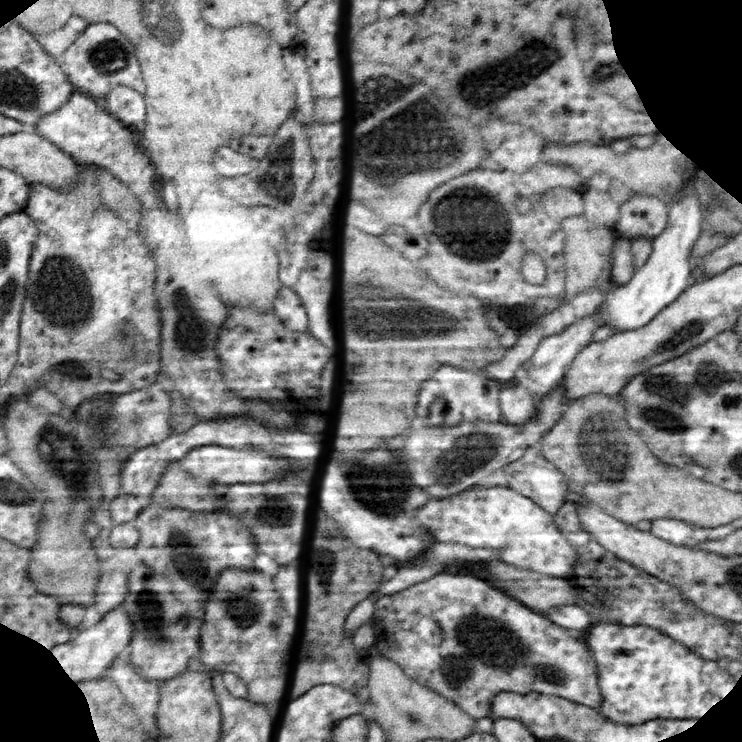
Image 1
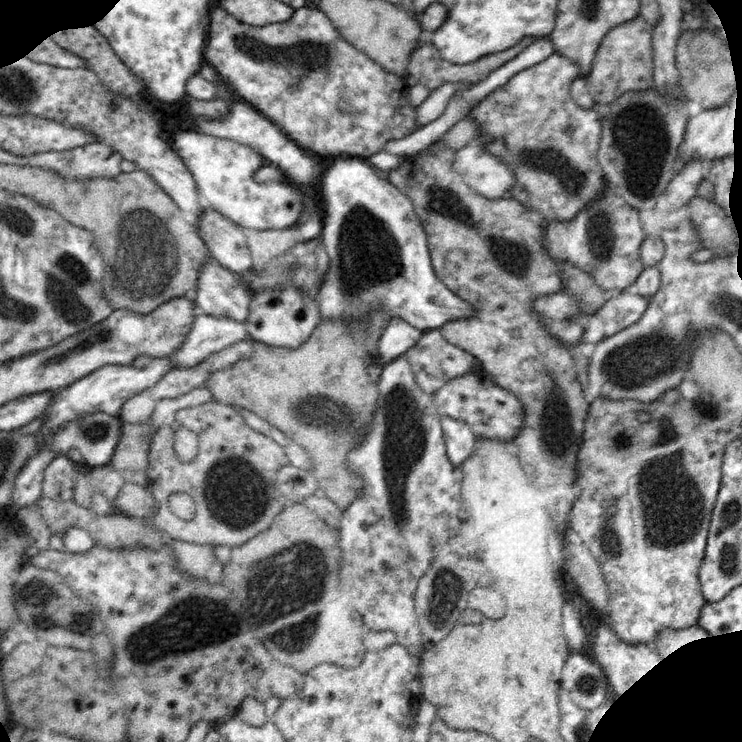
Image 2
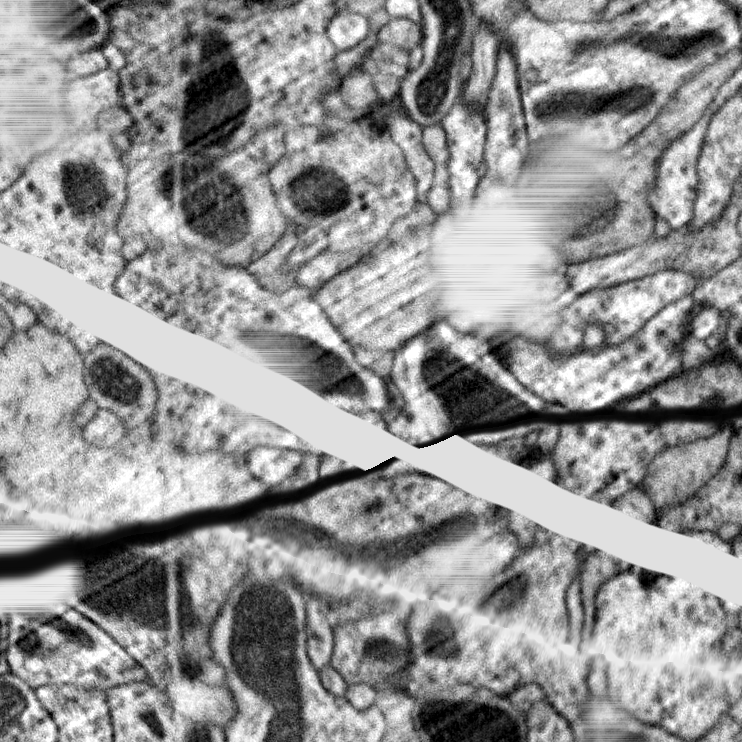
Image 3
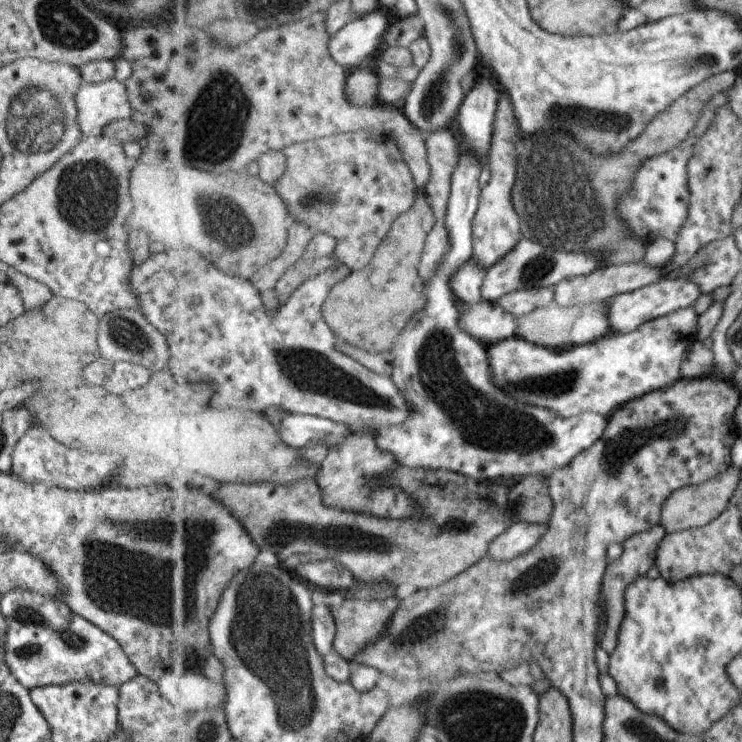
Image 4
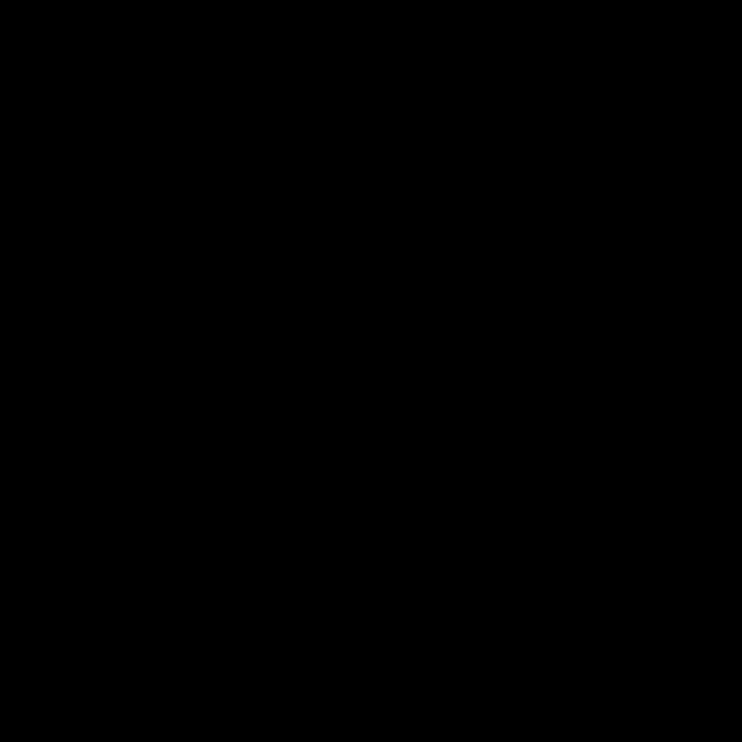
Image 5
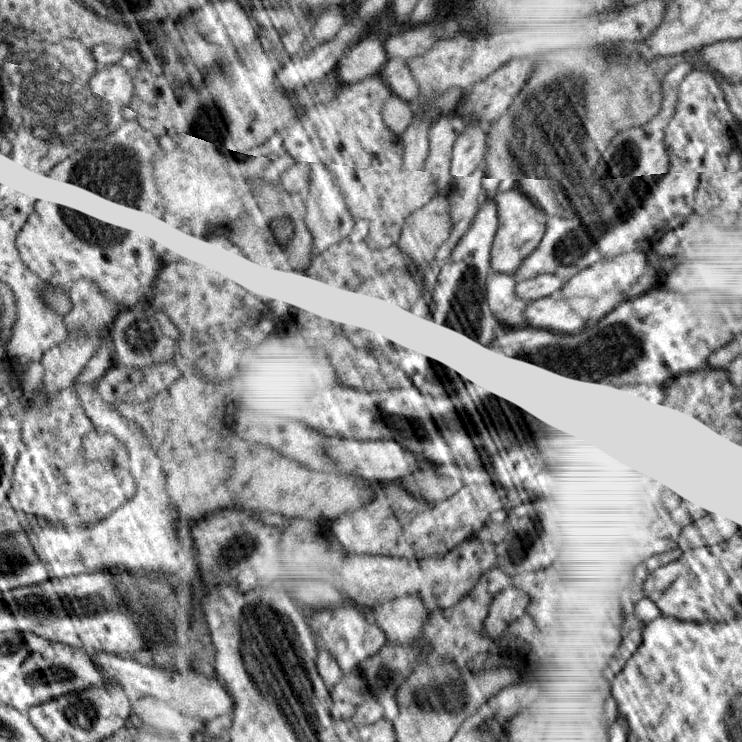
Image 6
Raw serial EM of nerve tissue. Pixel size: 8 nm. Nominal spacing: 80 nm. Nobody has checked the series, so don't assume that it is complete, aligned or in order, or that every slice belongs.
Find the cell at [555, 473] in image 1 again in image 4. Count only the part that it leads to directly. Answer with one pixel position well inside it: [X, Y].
[517, 303]

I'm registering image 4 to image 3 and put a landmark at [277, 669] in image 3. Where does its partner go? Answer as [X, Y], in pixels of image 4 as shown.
[280, 654]

